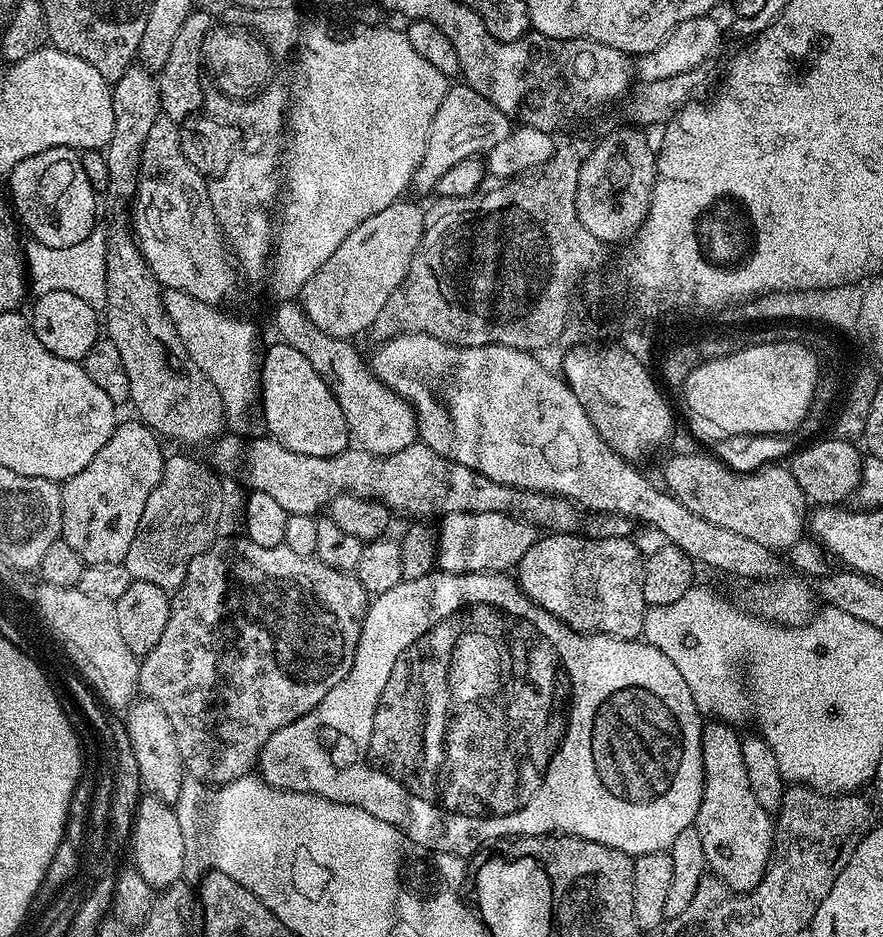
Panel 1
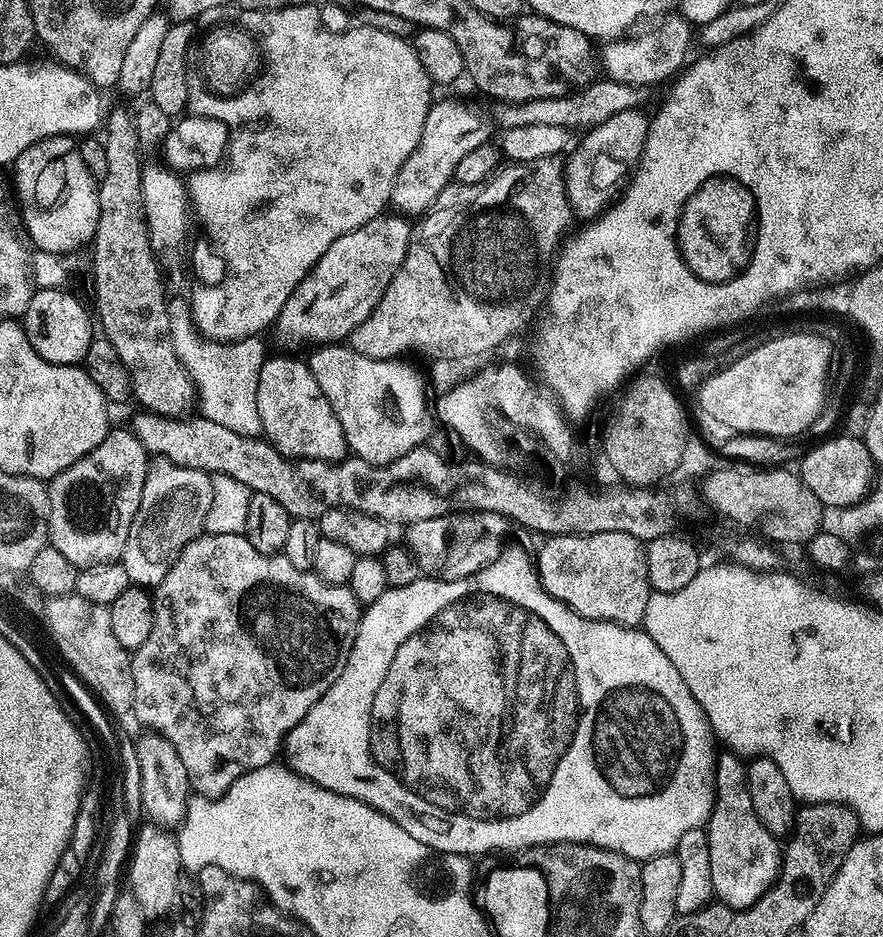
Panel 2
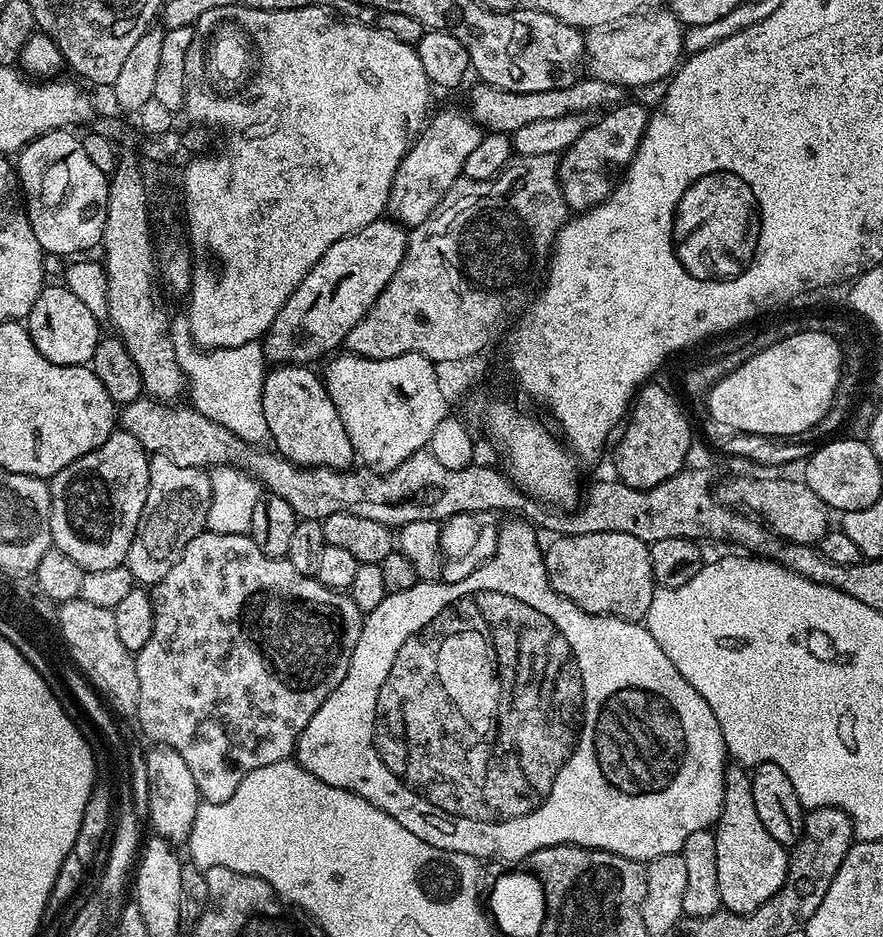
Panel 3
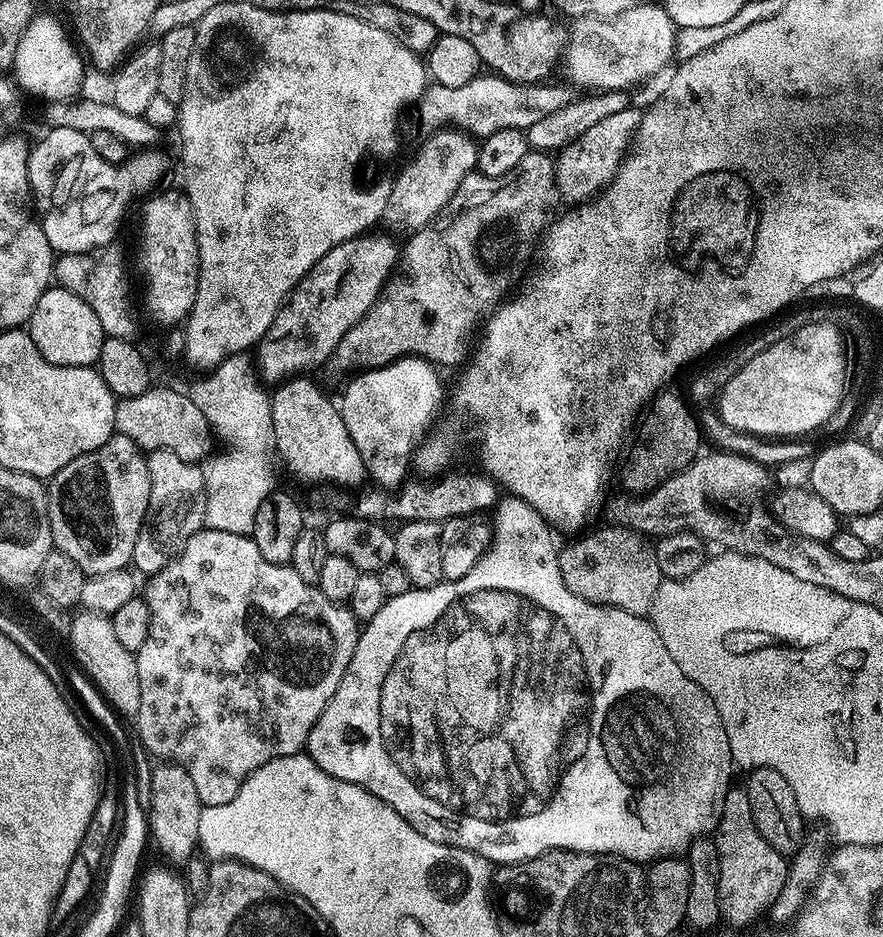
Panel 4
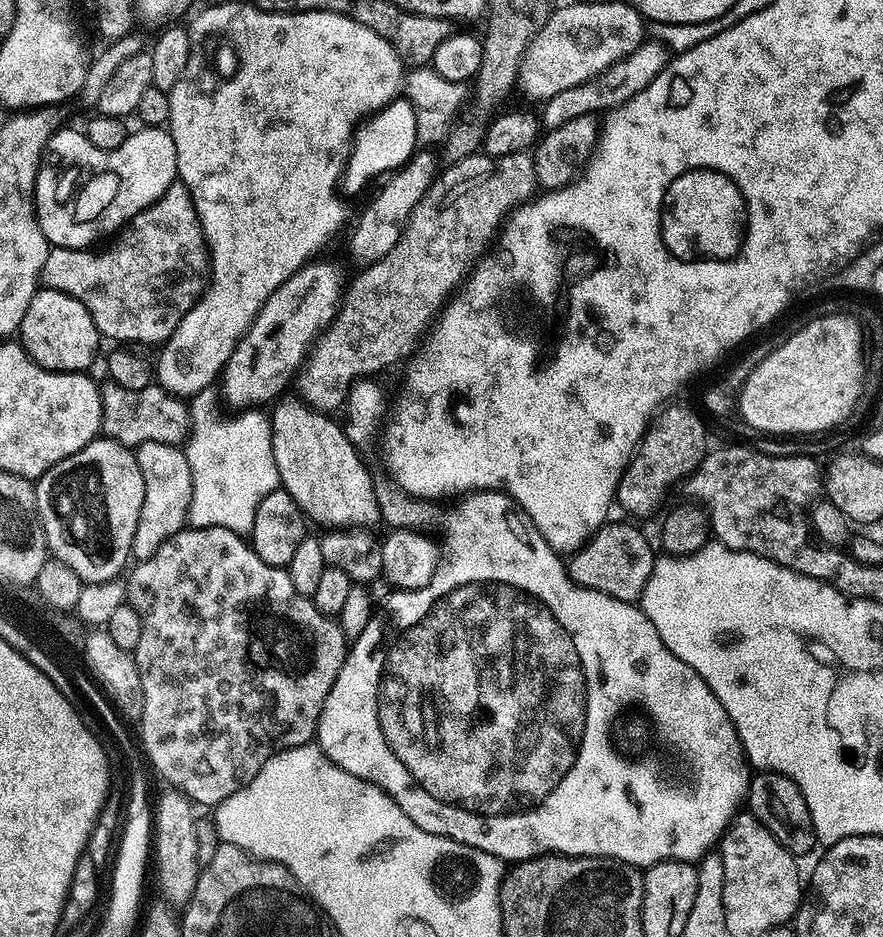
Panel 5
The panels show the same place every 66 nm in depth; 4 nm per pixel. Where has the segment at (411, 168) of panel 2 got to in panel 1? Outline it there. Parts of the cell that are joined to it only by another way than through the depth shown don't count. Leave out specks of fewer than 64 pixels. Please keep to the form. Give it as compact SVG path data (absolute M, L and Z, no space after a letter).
M460 82L458 86L449 87L446 98L442 98L442 106L438 114L434 114L434 122L430 130L430 138L426 142L426 154L422 154L422 162L414 170L411 191L435 193L438 178L462 162L462 158L487 154L502 138L506 138L513 130L513 121L494 102L482 98L478 90L469 88Z

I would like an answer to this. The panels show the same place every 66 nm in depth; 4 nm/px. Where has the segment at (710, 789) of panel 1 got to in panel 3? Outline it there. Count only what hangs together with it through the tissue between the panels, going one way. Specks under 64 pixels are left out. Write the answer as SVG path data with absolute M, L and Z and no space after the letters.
M728 766L724 769L724 797L720 817L714 825L718 850L718 894L727 911L745 916L762 906L786 882L788 877L789 849L774 842L754 810L751 775L743 767Z

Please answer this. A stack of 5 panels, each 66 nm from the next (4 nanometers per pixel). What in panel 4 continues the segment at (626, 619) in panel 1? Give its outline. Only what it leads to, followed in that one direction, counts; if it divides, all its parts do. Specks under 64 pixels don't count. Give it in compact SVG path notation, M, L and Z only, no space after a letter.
M607 527L589 536L581 535L576 538L581 540L559 549L562 578L568 589L578 594L578 598L626 610L626 614L647 617L662 579L656 549L632 528Z

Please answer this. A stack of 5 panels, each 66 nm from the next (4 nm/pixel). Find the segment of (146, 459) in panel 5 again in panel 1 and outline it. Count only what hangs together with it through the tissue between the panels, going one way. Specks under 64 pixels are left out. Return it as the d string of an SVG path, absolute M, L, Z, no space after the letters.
M169 455L165 459L162 478L158 486L154 486L150 498L146 498L142 522L138 522L134 542L130 542L130 550L122 562L133 580L154 582L154 586L162 586L165 592L175 593L186 578L188 563L217 543L215 519L204 520L204 515L211 504L213 507L219 501L222 480L207 463L204 464L188 456Z

